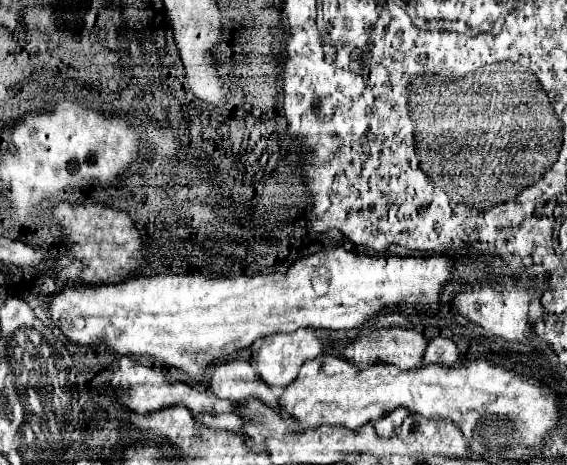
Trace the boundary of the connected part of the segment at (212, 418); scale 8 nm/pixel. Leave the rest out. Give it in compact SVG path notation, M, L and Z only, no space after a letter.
M199 413L199 415L195 415L195 419L205 423L207 427L215 427L215 429L219 429L219 427L229 429L229 431L243 431L245 429L245 419L239 417L237 413L221 413L221 415Z

